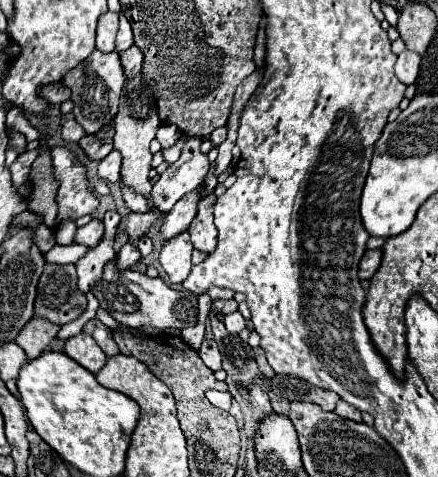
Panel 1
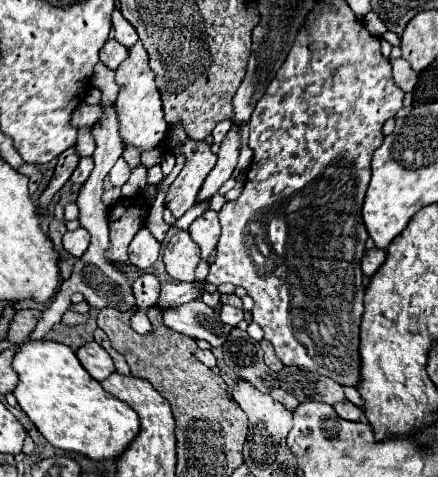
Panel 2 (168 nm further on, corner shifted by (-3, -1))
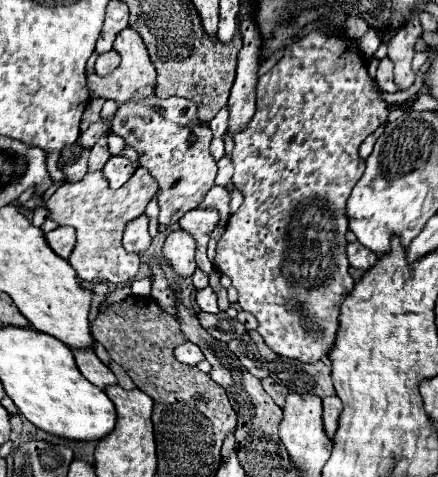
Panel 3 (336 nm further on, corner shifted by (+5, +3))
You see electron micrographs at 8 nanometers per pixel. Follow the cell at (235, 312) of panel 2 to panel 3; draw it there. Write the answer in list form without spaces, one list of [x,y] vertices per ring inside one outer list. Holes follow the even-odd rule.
[[[210,286],[196,290],[196,304],[198,304],[198,308],[202,312],[212,312],[212,314],[220,312],[218,304],[216,304],[216,294],[214,294],[214,290]]]

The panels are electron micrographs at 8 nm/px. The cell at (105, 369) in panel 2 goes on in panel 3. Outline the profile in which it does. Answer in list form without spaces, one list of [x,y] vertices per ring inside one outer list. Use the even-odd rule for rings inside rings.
[[[86,350],[84,354],[82,352],[74,352],[76,356],[76,364],[78,364],[78,370],[82,372],[82,376],[86,380],[90,380],[92,384],[96,384],[98,388],[108,388],[108,386],[114,386],[118,384],[116,376],[112,374],[112,370],[108,366],[104,366],[96,354],[92,350]]]

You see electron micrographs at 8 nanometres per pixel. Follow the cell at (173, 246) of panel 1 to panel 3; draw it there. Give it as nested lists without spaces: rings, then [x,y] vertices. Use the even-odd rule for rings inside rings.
[[[178,228],[174,232],[168,234],[166,244],[164,244],[164,258],[172,264],[172,268],[176,270],[178,276],[192,276],[196,270],[196,262],[194,262],[194,238]]]

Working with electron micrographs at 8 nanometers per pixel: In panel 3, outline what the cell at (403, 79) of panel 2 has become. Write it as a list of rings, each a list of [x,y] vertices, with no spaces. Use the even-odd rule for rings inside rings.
[[[382,58],[380,64],[378,64],[378,72],[376,72],[376,82],[378,82],[378,88],[382,92],[396,92],[396,84],[392,80],[392,62],[388,58]]]

